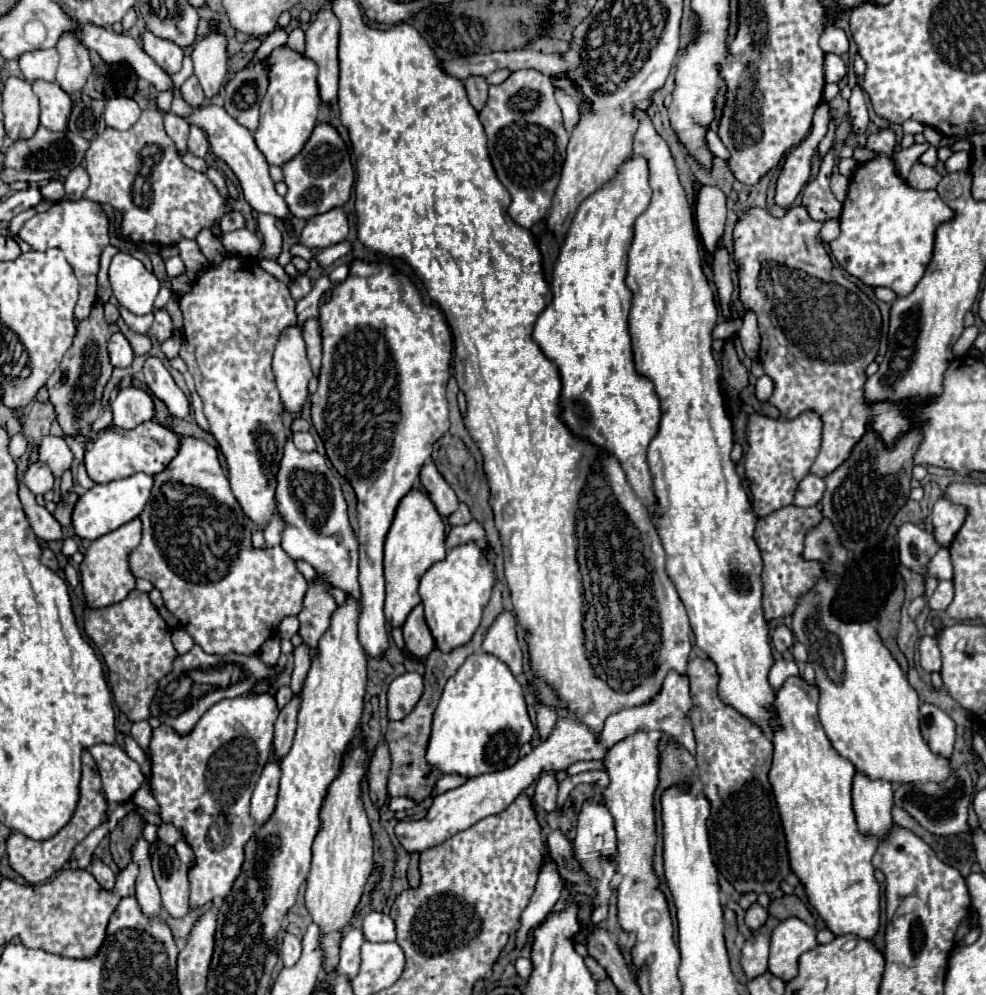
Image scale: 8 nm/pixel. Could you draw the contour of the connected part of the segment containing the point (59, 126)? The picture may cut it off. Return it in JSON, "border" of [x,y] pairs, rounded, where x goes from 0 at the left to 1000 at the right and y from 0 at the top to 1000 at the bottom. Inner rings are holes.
{"border":[[[35,81],[33,91],[42,102],[42,126],[50,132],[66,132],[72,114],[70,95],[58,83],[48,81]]]}

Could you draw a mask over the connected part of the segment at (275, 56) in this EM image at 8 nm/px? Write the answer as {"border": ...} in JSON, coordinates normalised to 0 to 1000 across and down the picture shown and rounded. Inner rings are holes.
{"border":[[[287,45],[275,53],[273,67],[273,89],[265,104],[265,124],[259,132],[259,144],[273,166],[287,166],[307,150],[322,124],[322,110],[326,104],[322,87],[322,65]]]}

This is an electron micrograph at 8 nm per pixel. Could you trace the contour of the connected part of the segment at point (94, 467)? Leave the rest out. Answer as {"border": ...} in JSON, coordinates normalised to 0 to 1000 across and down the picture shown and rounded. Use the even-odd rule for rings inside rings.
{"border":[[[147,423],[131,433],[121,429],[109,429],[94,437],[94,441],[90,441],[86,449],[86,471],[96,485],[113,485],[117,481],[125,481],[141,473],[149,477],[159,477],[180,457],[182,447],[184,439],[161,427],[159,423]]]}

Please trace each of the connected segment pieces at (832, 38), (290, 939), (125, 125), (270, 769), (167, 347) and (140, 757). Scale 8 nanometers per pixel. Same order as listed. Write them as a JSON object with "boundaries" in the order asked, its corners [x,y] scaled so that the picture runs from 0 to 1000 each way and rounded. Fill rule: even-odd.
{"boundaries":[[[[847,23],[837,25],[831,45],[833,45],[833,49],[835,49],[837,53],[857,55],[857,53],[861,51],[861,39],[859,33],[857,33],[853,27],[849,27]]],[[[289,938],[287,946],[285,946],[285,964],[287,964],[289,972],[297,972],[303,962],[305,962],[305,946],[299,940]]],[[[119,97],[106,106],[106,124],[119,132],[129,132],[143,116],[141,106],[135,99]]],[[[275,759],[273,767],[269,769],[269,773],[265,777],[265,783],[259,789],[257,801],[255,801],[255,821],[263,831],[269,829],[269,825],[273,825],[273,821],[277,819],[277,809],[281,805],[283,781],[285,781],[285,773]]],[[[177,333],[169,343],[163,345],[163,351],[165,351],[165,355],[167,355],[171,361],[182,355],[182,349],[184,349],[184,335],[182,335],[182,333]]],[[[127,739],[127,755],[129,755],[129,759],[131,759],[135,765],[139,765],[139,767],[143,769],[143,775],[145,775],[147,779],[151,779],[151,775],[153,775],[153,771],[151,771],[151,763],[147,761],[145,753],[135,745],[133,739]]]]}

